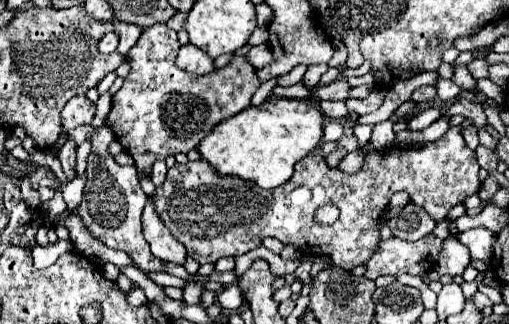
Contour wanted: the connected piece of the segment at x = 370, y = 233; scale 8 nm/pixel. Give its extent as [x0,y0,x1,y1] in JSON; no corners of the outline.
[155,127,481,271]

